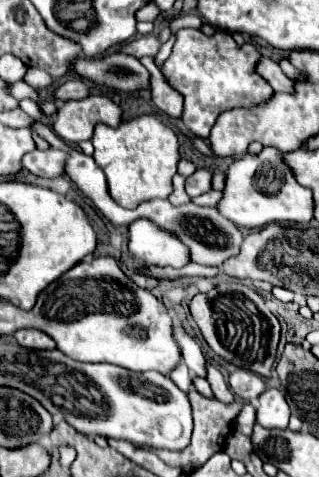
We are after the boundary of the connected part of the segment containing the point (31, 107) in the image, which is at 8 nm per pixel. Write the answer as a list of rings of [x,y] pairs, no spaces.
[[[24,99],[19,101],[19,107],[35,120],[40,120],[44,115],[38,105],[30,99]]]

